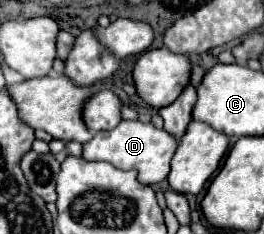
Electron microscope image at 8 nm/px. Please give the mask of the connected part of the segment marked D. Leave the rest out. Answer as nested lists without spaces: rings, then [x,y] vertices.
[[[121,121],[111,131],[99,131],[93,135],[89,143],[83,145],[83,157],[87,161],[107,161],[117,169],[135,169],[137,179],[143,185],[159,183],[169,173],[169,159],[173,157],[173,151],[177,149],[179,141],[167,133],[165,129],[157,129],[153,123],[141,123],[141,121]]]

